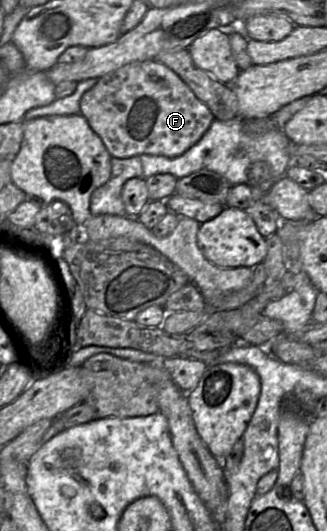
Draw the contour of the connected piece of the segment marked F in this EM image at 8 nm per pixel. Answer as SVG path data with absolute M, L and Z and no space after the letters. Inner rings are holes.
M157 59L130 63L99 78L82 96L80 113L115 158L141 154L180 156L203 137L215 120L209 107L195 96L173 70Z

